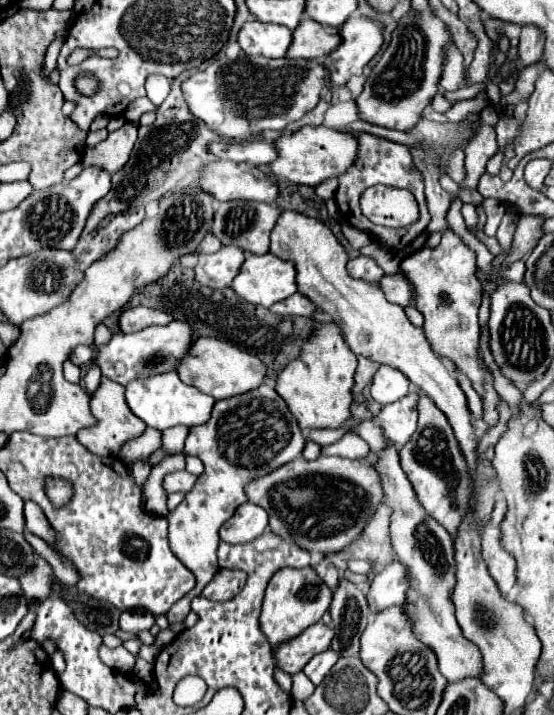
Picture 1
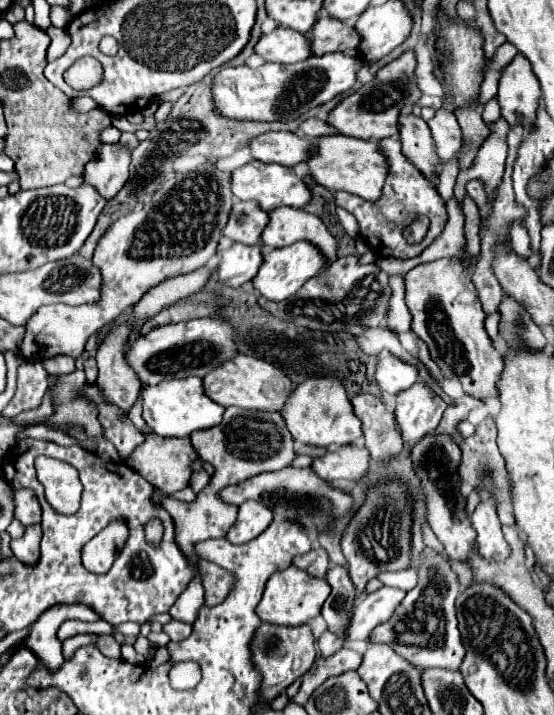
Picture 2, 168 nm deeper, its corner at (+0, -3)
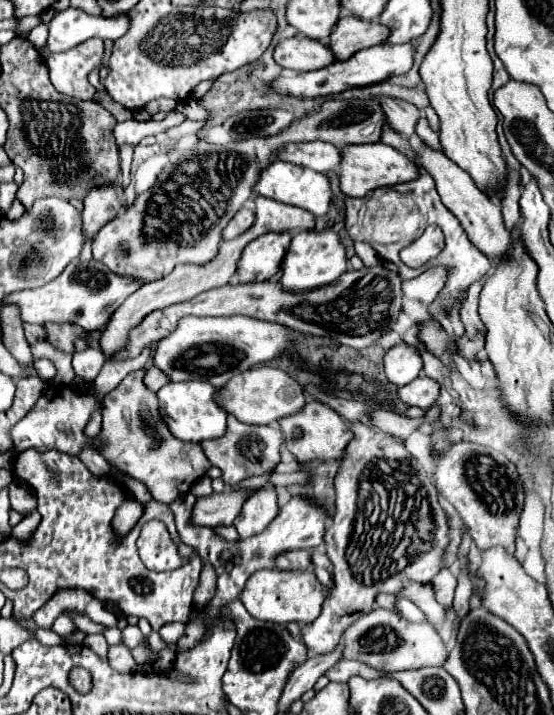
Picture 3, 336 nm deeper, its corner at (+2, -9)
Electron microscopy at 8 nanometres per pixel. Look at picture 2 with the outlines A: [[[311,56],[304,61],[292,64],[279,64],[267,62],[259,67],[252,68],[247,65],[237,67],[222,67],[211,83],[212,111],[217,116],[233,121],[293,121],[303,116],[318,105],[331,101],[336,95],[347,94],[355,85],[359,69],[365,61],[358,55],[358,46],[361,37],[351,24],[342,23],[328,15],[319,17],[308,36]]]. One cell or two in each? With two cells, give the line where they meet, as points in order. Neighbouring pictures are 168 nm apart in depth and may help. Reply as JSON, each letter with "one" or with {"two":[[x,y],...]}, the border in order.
{"A":{"two":[[356,53],[335,51],[311,56]]}}

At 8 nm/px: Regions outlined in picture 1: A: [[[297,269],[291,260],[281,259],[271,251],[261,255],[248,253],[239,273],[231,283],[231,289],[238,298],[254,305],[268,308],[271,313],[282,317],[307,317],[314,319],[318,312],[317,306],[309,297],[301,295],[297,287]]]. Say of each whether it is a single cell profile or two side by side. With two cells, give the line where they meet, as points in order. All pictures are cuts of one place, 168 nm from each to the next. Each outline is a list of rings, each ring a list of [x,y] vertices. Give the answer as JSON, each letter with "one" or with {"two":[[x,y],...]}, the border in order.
{"A":{"two":[[297,291],[280,299],[268,309]]}}

